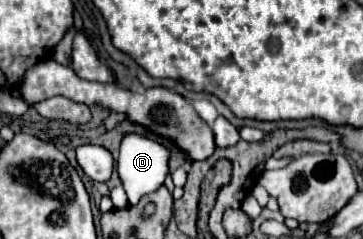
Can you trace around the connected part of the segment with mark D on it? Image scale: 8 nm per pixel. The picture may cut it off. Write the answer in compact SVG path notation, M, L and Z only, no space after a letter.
M128 134L118 156L118 174L132 206L148 192L158 190L168 176L168 150L152 138Z

